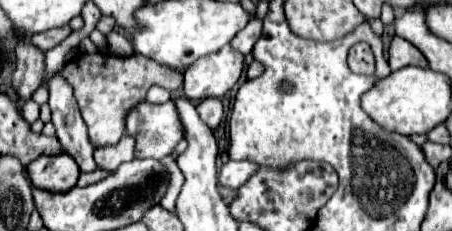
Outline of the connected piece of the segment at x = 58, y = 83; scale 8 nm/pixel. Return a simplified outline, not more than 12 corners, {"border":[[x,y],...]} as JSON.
{"border":[[60,74],[48,82],[52,124],[82,172],[98,170],[94,146]]}

